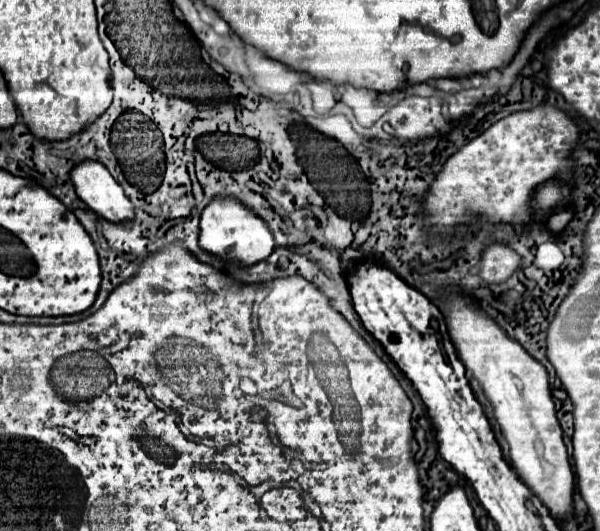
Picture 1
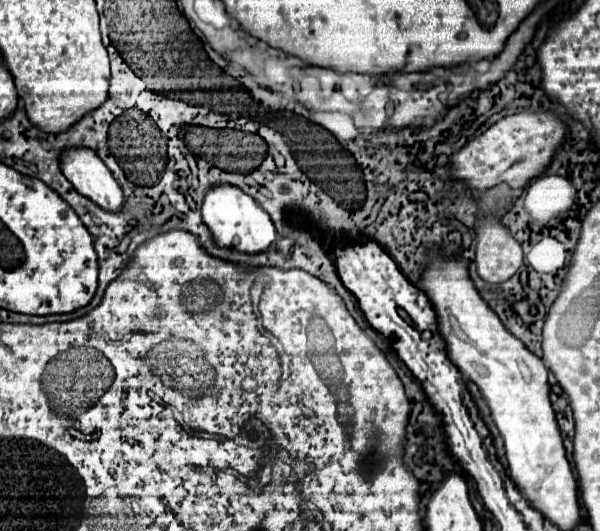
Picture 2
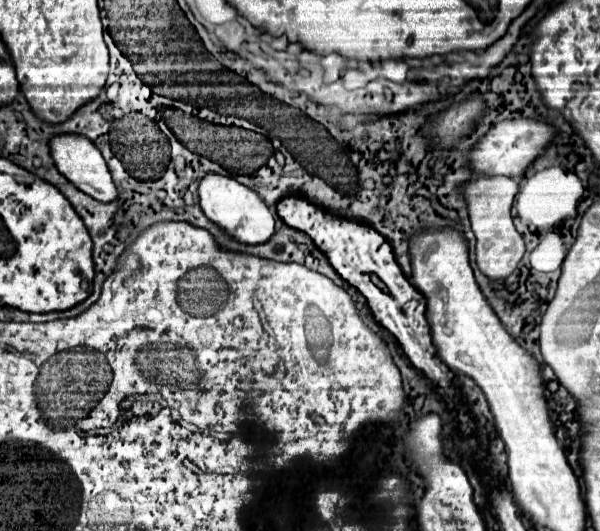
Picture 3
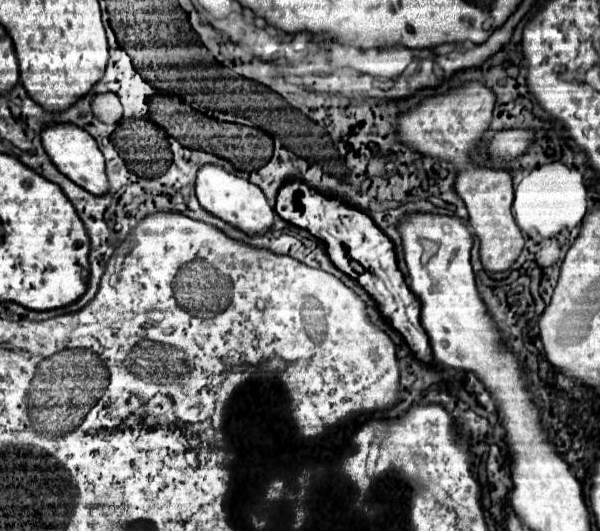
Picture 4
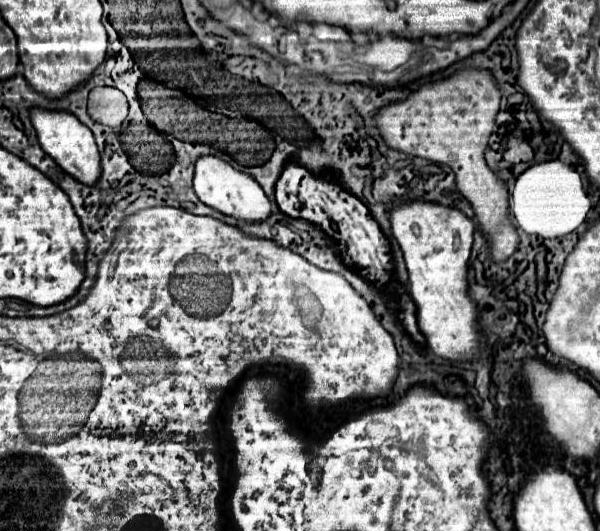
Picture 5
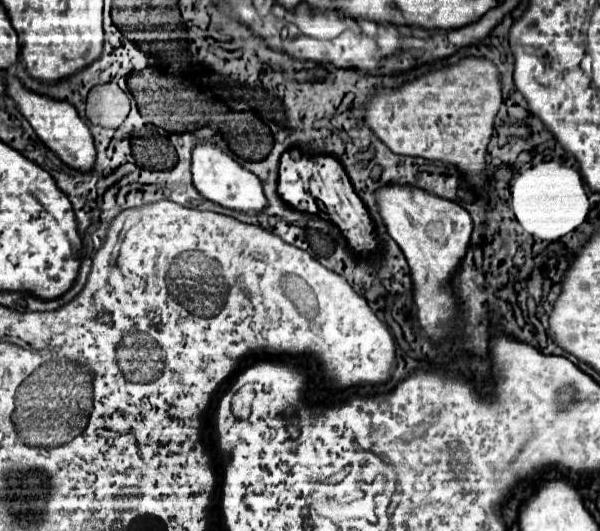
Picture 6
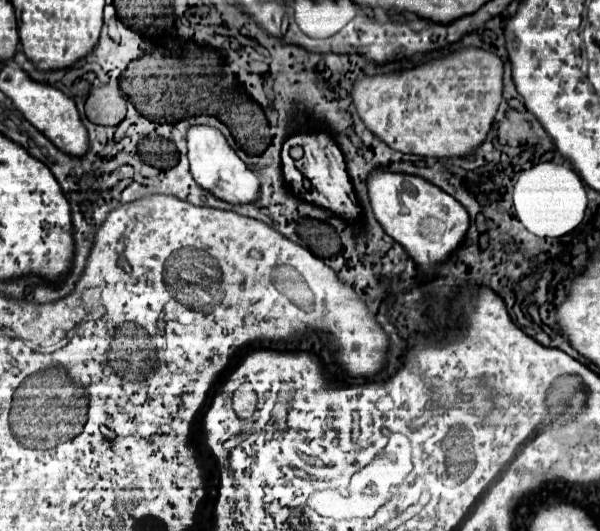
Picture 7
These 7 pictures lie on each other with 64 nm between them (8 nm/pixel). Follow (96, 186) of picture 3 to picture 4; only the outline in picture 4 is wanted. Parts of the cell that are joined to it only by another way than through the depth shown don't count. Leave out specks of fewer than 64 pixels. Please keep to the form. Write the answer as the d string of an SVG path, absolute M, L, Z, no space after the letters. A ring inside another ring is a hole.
M60 122L60 124L50 124L42 130L42 146L50 160L56 164L56 168L66 174L72 182L82 186L84 190L100 196L108 192L108 180L104 172L104 156L96 146L96 140L80 126L70 124L70 122Z

